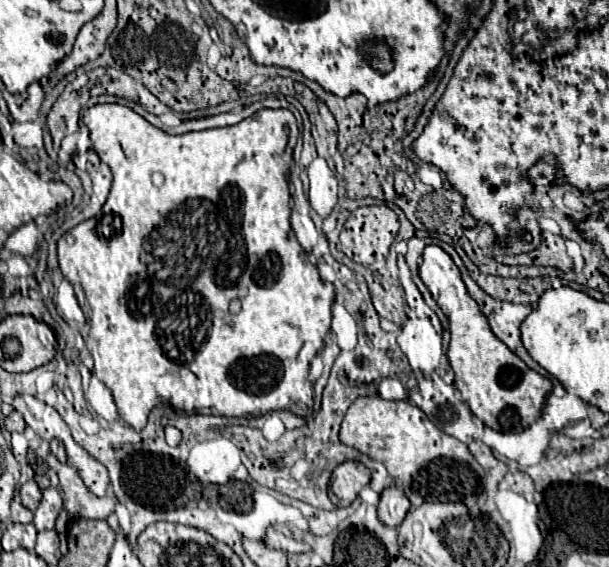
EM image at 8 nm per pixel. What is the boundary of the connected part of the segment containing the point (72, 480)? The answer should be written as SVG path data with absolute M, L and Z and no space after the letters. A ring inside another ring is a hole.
M47 456L45 462L57 472L63 488L63 504L71 518L99 518L105 520L113 510L117 498L93 496L83 484L79 472L67 464L61 464L55 456Z

